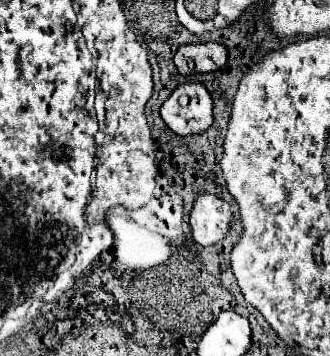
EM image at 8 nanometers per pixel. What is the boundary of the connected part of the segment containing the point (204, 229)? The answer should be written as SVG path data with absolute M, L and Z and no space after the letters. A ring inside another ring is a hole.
M199 192L191 210L191 236L199 246L215 246L231 230L231 208L215 194Z

